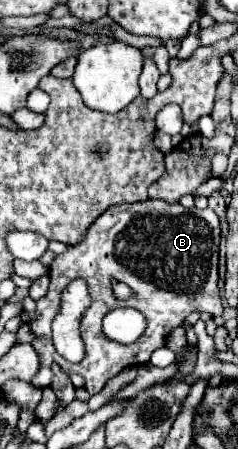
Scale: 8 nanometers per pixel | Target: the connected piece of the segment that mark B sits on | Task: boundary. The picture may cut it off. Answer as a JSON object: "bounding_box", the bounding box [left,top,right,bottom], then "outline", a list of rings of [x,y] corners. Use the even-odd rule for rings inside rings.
{"bounding_box":[16,199,222,395],"outline":[[[154,199],[108,207],[90,225],[86,237],[80,243],[68,245],[64,253],[54,257],[48,293],[36,301],[36,319],[32,321],[26,311],[20,315],[16,343],[30,343],[40,357],[40,367],[32,383],[36,387],[48,387],[52,383],[52,363],[56,361],[64,375],[82,375],[86,381],[86,391],[94,395],[102,391],[106,381],[118,375],[122,369],[148,363],[152,351],[164,345],[162,339],[166,331],[182,325],[190,313],[200,311],[222,315],[222,301],[218,293],[218,243],[220,223],[212,209],[186,209],[178,203]],[[78,277],[86,279],[92,305],[84,313],[80,325],[86,357],[74,365],[54,349],[50,323],[58,311],[62,289]],[[112,279],[124,281],[132,289],[132,297],[114,297]],[[116,307],[134,307],[146,317],[146,331],[130,345],[120,345],[102,333],[104,315]]]}

